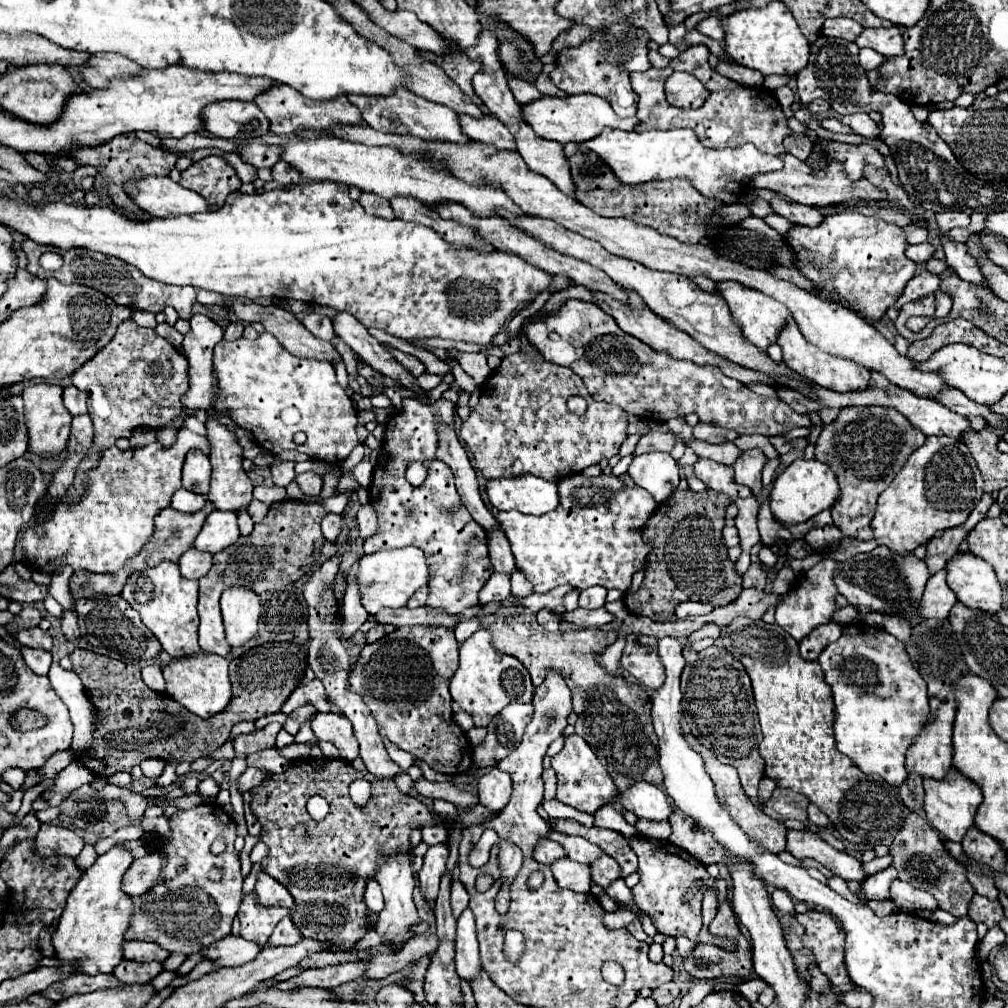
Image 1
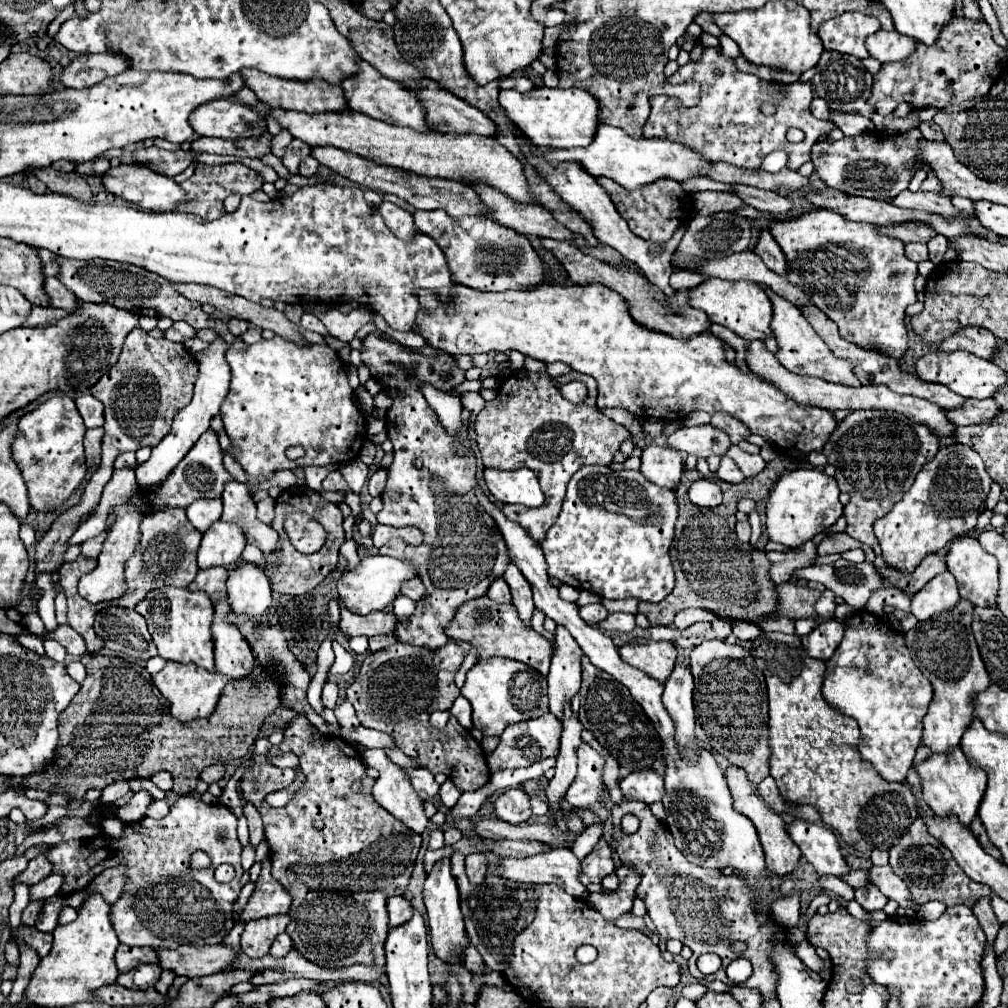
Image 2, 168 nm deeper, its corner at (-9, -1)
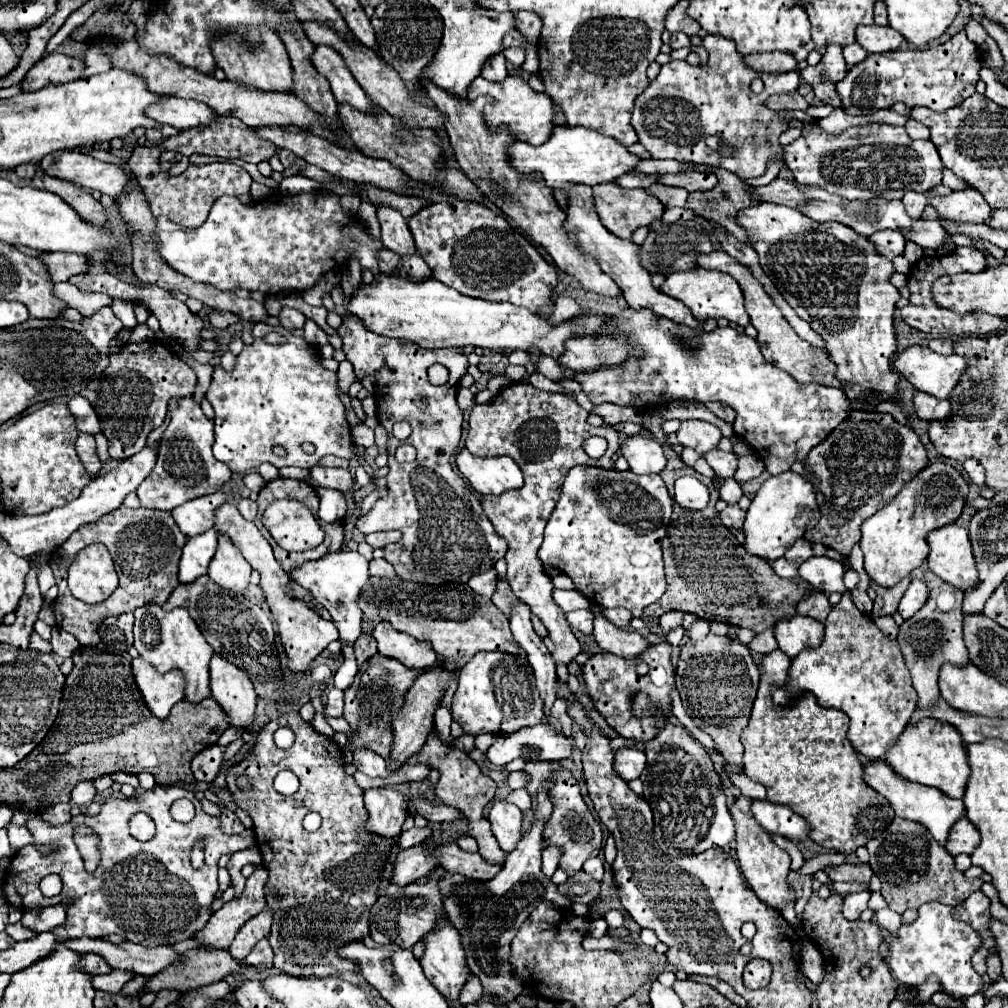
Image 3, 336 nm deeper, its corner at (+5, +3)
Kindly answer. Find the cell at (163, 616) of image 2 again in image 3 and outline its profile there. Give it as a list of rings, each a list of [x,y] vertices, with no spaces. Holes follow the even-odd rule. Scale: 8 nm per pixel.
[[[144,605],[134,611],[134,647],[148,661],[156,667],[158,673],[168,673],[172,669],[180,669],[186,679],[186,701],[200,703],[200,699],[210,697],[208,687],[208,663],[212,657],[212,647],[206,643],[202,633],[198,631],[196,623],[188,615],[188,609],[178,607],[174,611],[164,611],[160,605]]]

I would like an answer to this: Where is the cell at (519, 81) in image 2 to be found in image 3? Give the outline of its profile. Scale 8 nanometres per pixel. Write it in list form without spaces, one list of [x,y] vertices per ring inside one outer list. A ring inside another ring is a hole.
[[[496,55],[496,59],[488,61],[488,67],[484,67],[484,71],[480,73],[484,79],[488,81],[504,81],[508,77],[506,65],[504,65],[504,55]]]

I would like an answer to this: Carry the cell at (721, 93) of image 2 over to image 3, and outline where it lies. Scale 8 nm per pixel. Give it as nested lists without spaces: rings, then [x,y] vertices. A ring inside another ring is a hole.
[[[708,35],[702,43],[710,59],[704,67],[692,67],[686,61],[670,61],[662,65],[658,77],[636,97],[636,105],[632,111],[632,127],[636,129],[638,141],[650,151],[652,159],[676,159],[676,161],[692,161],[702,165],[724,167],[736,173],[740,179],[760,177],[766,171],[766,161],[778,153],[782,153],[782,145],[778,137],[786,131],[786,123],[790,117],[780,117],[776,111],[770,111],[764,101],[774,93],[790,93],[798,89],[800,73],[758,73],[744,63],[744,57],[738,53],[736,45],[720,35]],[[760,77],[764,81],[764,91],[760,95],[752,93],[752,79]]]

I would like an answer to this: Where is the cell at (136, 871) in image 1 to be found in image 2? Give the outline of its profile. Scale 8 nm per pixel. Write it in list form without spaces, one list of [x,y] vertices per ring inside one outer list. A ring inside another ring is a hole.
[[[122,865],[110,867],[110,869],[102,871],[102,873],[94,879],[92,889],[98,891],[98,893],[102,893],[108,903],[116,903],[116,899],[122,897],[126,879],[128,879],[128,877],[126,877],[126,867],[122,867]]]

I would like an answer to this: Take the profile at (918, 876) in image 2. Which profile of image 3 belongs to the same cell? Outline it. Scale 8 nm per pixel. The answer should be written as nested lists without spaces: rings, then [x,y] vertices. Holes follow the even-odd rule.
[[[894,817],[884,833],[870,839],[866,845],[870,853],[870,867],[882,881],[882,895],[890,909],[904,913],[906,909],[918,909],[928,901],[940,901],[956,907],[966,901],[974,891],[982,887],[982,879],[968,879],[954,867],[952,855],[932,839],[924,825]]]

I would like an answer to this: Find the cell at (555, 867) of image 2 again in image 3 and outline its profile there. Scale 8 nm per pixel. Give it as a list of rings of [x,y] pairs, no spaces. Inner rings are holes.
[[[444,843],[444,847],[440,847],[440,867],[476,881],[494,879],[500,871],[500,865],[490,865],[478,853],[466,853],[456,843]]]

